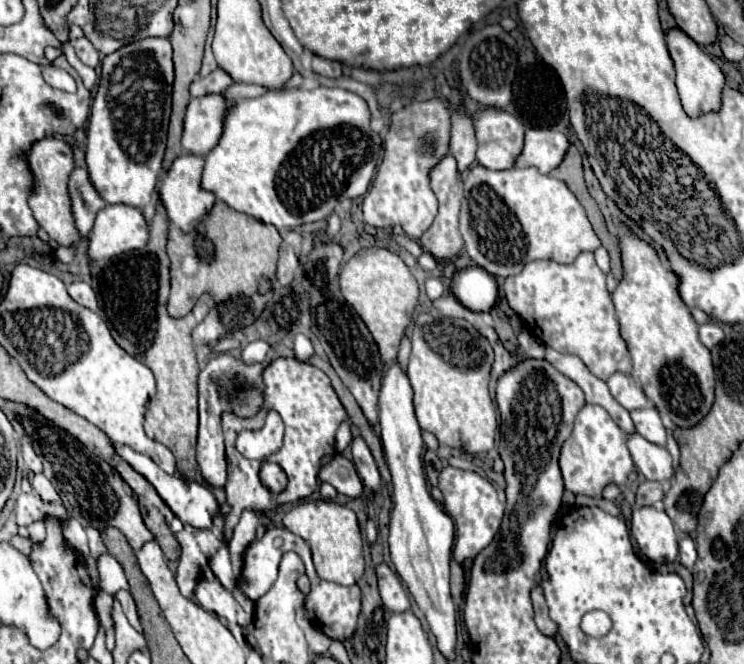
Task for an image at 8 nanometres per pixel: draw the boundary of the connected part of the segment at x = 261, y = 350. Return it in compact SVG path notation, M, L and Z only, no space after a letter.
M252 341L244 347L242 351L242 361L244 363L254 363L254 361L264 361L266 359L266 351L268 351L268 343L266 341Z

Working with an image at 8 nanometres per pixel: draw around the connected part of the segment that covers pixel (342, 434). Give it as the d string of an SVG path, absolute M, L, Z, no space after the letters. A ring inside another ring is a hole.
M344 421L336 431L336 451L342 453L350 445L350 441L352 441L352 429L350 429L350 423Z

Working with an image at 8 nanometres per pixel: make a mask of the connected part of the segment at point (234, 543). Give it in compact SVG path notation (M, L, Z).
M244 511L240 515L238 525L234 527L234 535L228 543L230 555L232 555L232 567L234 567L234 575L240 575L242 569L242 553L244 549L256 539L256 527L258 527L258 517L254 515L254 511Z

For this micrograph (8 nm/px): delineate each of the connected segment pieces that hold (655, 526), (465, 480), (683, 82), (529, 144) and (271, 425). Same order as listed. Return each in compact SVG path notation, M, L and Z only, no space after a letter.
M638 507L632 513L632 535L638 549L654 563L672 563L678 557L678 539L672 519L654 507Z
M444 467L440 473L438 489L444 493L446 503L444 509L454 521L456 539L454 539L454 559L462 563L464 559L474 559L500 529L500 521L504 515L504 505L498 501L496 489L492 483L472 471L462 471L454 467Z
M678 27L666 31L666 43L668 43L670 57L676 65L676 85L678 85L678 93L680 93L684 111L690 117L698 117L708 111L718 111L720 109L720 93L724 89L724 75L722 75L720 67L712 61L712 57L698 43L694 43Z
M526 129L524 149L516 161L516 167L536 167L542 175L546 175L562 163L568 147L570 141L560 131Z
M270 410L265 425L258 431L242 431L238 435L238 451L248 459L266 459L280 451L280 443L284 437L284 424L280 415Z

